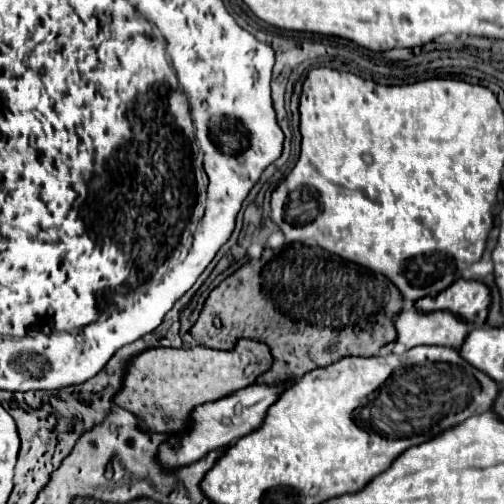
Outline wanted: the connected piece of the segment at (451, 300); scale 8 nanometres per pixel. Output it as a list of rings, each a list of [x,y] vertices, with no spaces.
[[[459,279],[447,291],[441,291],[435,297],[423,297],[415,303],[419,311],[437,311],[445,309],[461,319],[465,319],[471,327],[481,327],[487,319],[491,305],[491,291],[485,283],[481,281],[467,281]]]

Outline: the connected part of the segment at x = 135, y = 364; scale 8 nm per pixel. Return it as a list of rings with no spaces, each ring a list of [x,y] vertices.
[[[241,339],[233,351],[215,351],[207,347],[191,347],[191,349],[149,349],[137,355],[129,367],[123,381],[123,389],[115,395],[115,405],[133,411],[141,419],[143,431],[157,433],[179,433],[191,425],[191,409],[223,399],[239,389],[245,389],[257,381],[257,375],[265,373],[271,367],[271,353],[265,343],[253,339]]]

